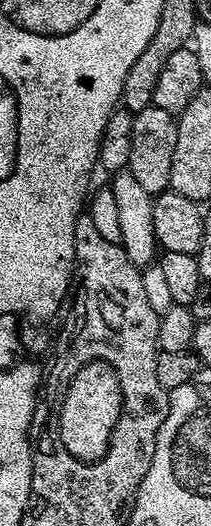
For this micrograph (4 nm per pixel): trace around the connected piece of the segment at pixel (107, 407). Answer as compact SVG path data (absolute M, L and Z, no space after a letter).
M93 360L82 367L64 391L62 409L58 419L59 444L71 456L86 463L96 463L107 456L123 415L123 395L117 373L108 362Z

